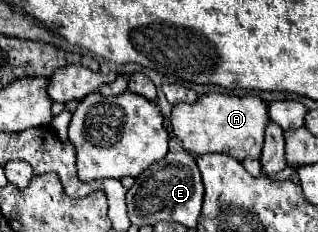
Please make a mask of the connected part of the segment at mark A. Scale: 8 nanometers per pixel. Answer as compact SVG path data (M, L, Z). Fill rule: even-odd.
M208 93L194 103L176 103L170 113L172 135L182 143L184 151L194 155L224 153L238 161L246 157L259 160L264 145L264 129L268 125L268 109L260 97Z

